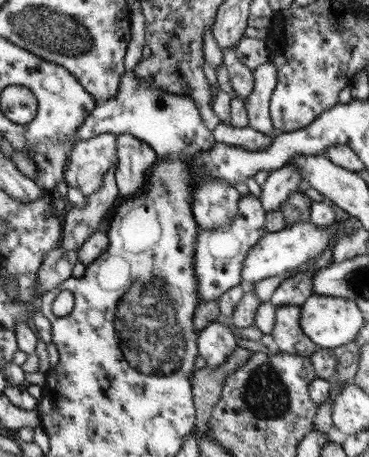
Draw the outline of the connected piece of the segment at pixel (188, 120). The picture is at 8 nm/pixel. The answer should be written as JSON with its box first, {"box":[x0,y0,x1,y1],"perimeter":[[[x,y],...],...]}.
{"box":[76,70,214,158],"perimeter":[[[125,70],[120,80],[118,94],[108,100],[95,100],[94,110],[85,118],[82,126],[76,130],[76,140],[98,136],[100,133],[130,134],[138,140],[150,144],[157,157],[162,158],[198,158],[204,152],[214,148],[213,131],[206,128],[198,106],[185,94],[168,94],[154,86],[144,84],[136,76],[136,70]]]}

